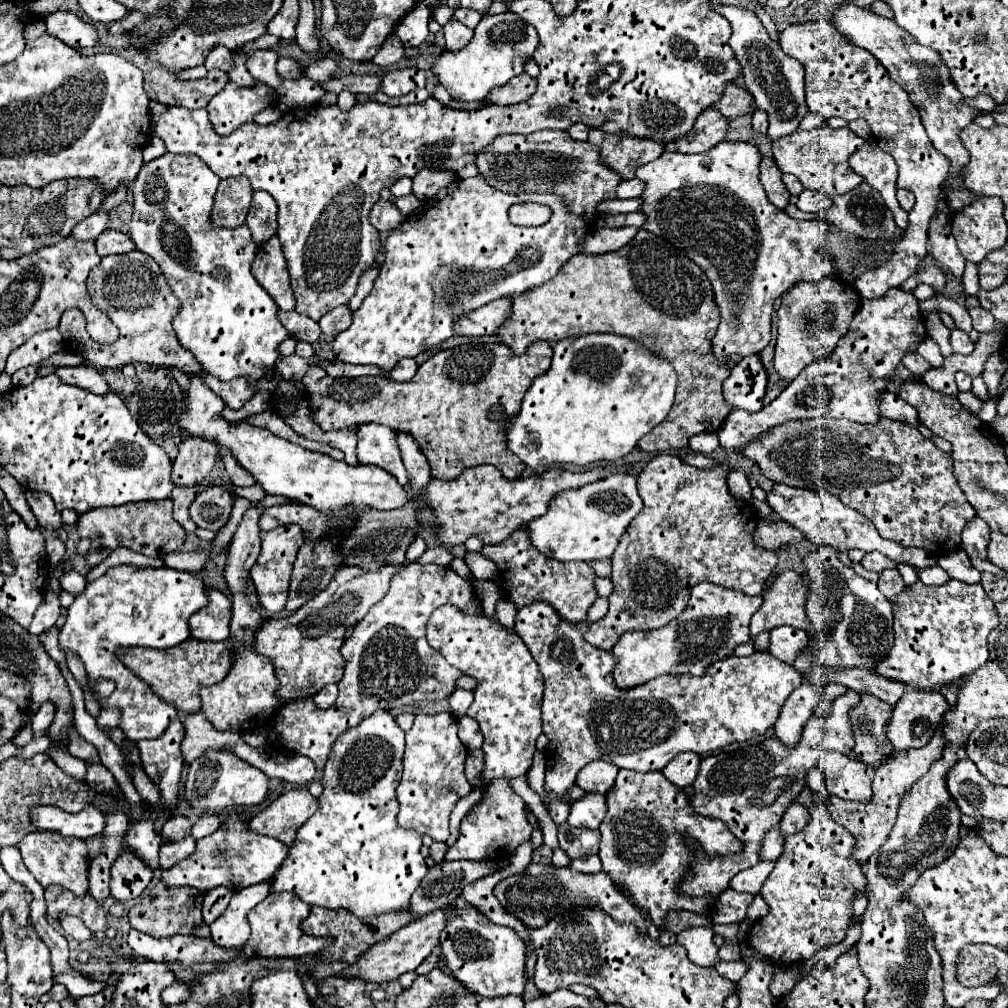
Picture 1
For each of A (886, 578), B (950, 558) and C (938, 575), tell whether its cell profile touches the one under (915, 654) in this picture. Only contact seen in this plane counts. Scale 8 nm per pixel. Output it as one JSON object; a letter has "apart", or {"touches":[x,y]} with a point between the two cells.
{"A":{"touches":[898,594]},"B":{"touches":[964,581]},"C":{"touches":[932,585]}}

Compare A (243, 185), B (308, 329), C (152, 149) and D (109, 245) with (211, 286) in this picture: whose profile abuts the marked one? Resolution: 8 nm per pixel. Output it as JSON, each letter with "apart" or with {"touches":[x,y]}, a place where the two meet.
{"A":{"touches":[212,210]},"B":{"touches":[281,323]},"C":{"touches":[155,159]},"D":{"touches":[132,240]}}

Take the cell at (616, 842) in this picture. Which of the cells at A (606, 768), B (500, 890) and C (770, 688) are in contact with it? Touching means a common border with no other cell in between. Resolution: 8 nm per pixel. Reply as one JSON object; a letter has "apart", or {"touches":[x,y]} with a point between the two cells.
{"A":{"touches":[614,781]},"B":{"touches":[615,883]},"C":{"touches":[640,771]}}

